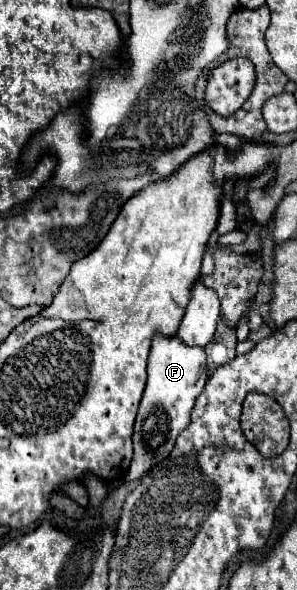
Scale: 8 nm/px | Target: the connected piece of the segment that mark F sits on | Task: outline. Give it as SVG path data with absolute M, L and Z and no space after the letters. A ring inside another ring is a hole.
M156 334L148 358L148 382L134 426L134 458L126 480L138 480L152 466L162 462L176 442L176 436L190 424L190 412L208 380L206 354L202 346L186 346L178 336Z

